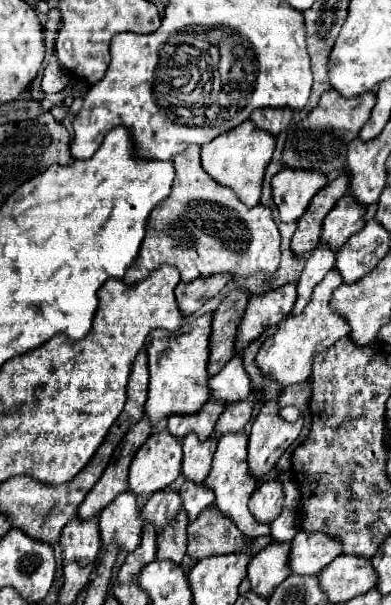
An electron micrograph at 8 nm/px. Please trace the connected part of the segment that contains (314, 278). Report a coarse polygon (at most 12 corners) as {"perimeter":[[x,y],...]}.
{"perimeter":[[320,243],[298,281],[298,315],[312,289],[334,267],[334,251]]}

